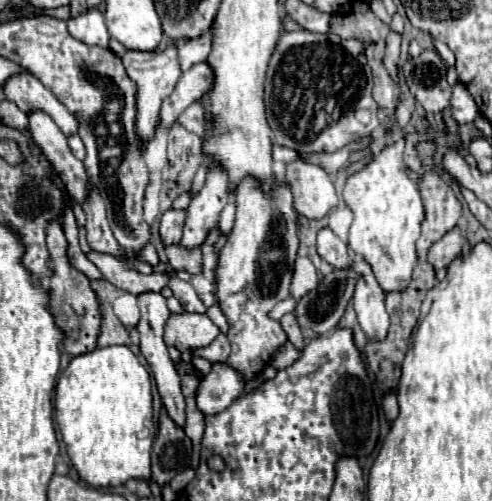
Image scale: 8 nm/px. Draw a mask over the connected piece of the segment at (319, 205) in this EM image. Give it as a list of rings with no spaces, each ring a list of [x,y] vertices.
[[[305,161],[287,165],[287,185],[293,193],[293,207],[307,219],[321,219],[337,205],[337,195],[331,177]]]

